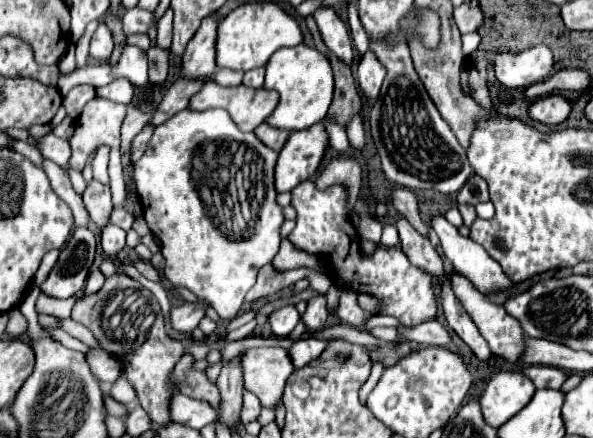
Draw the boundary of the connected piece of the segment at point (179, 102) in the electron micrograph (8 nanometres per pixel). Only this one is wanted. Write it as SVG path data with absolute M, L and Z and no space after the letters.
M178 79L166 93L164 101L160 103L154 119L150 121L152 125L160 125L164 123L166 119L170 119L172 115L176 115L178 111L184 111L188 109L188 103L190 103L190 97L202 89L202 83L204 79Z

